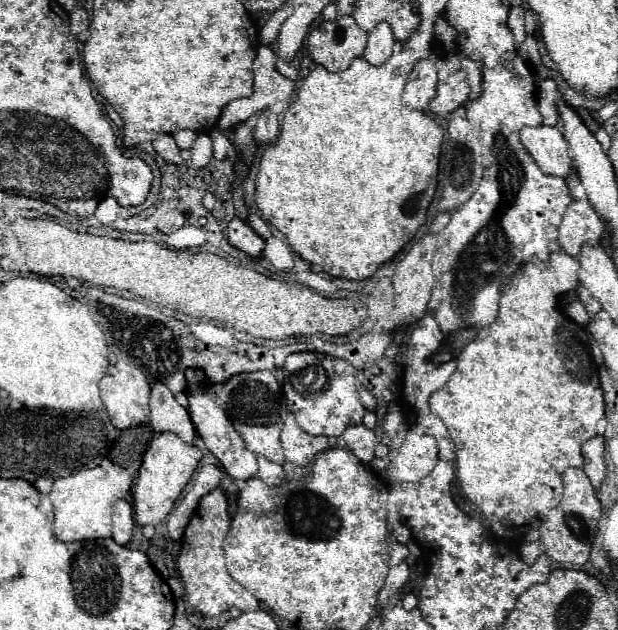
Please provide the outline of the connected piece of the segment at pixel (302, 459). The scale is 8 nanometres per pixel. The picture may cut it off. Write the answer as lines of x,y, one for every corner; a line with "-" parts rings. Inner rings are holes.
289,414
281,430
281,446
283,446
287,462
295,466
309,466
317,454
329,448
329,438
307,434
295,422
295,416

